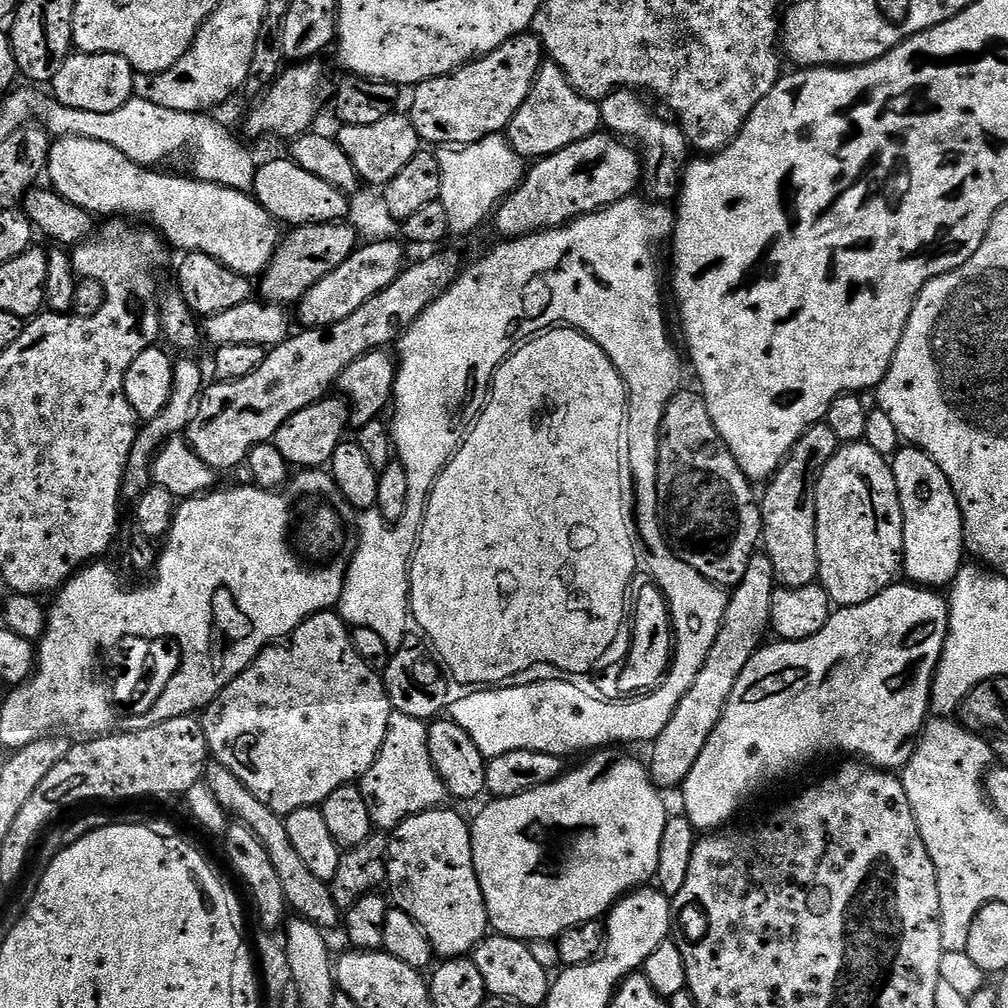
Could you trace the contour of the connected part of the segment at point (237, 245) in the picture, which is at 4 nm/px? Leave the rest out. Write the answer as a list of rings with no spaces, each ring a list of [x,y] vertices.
[[[62,136],[52,140],[52,149],[48,151],[48,167],[46,169],[47,179],[50,181],[51,187],[62,198],[66,198],[70,202],[74,202],[74,206],[82,206],[87,212],[95,214],[97,217],[103,218],[132,218],[128,216],[141,216],[144,220],[149,220],[152,223],[151,227],[159,231],[165,241],[173,249],[184,248],[185,253],[201,252],[202,254],[210,254],[212,258],[218,262],[222,262],[230,270],[234,270],[240,276],[249,278],[259,277],[268,269],[270,258],[276,252],[276,246],[282,239],[282,232],[279,232],[277,221],[272,219],[272,215],[258,203],[249,193],[239,192],[233,188],[223,188],[221,184],[207,184],[195,178],[184,176],[163,176],[163,171],[153,170],[148,166],[141,166],[133,162],[130,158],[126,158],[126,154],[122,154],[122,150],[114,150],[114,146],[110,146],[106,142],[98,142],[94,138],[82,138],[81,136]]]

